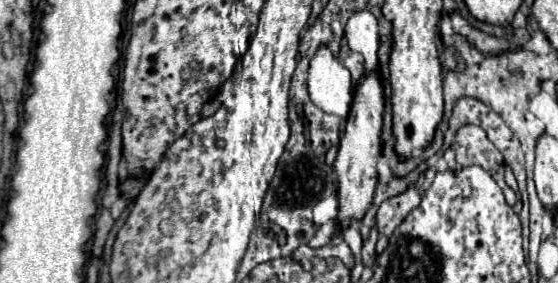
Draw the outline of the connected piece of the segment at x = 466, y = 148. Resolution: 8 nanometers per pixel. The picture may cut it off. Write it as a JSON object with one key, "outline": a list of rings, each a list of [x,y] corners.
{"outline":[[[463,126],[463,130],[457,132],[457,144],[455,144],[455,156],[457,156],[457,166],[481,166],[485,168],[493,180],[499,184],[499,188],[503,190],[507,204],[513,206],[517,196],[515,192],[505,184],[503,172],[505,172],[505,162],[503,156],[499,154],[499,150],[495,150],[495,146],[491,146],[487,134],[483,134],[483,130],[479,130],[479,126]]]}

